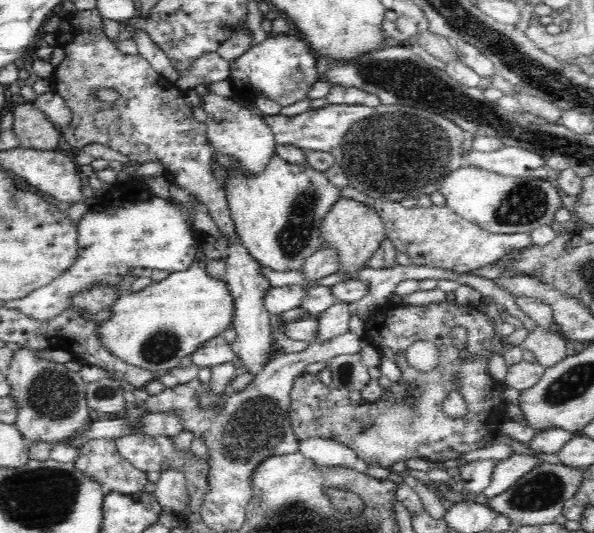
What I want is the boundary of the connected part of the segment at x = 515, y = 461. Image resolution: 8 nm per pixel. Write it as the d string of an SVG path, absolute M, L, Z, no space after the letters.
M514 453L508 459L498 462L491 471L489 486L482 492L480 499L489 502L512 487L527 471L533 469L537 458Z

